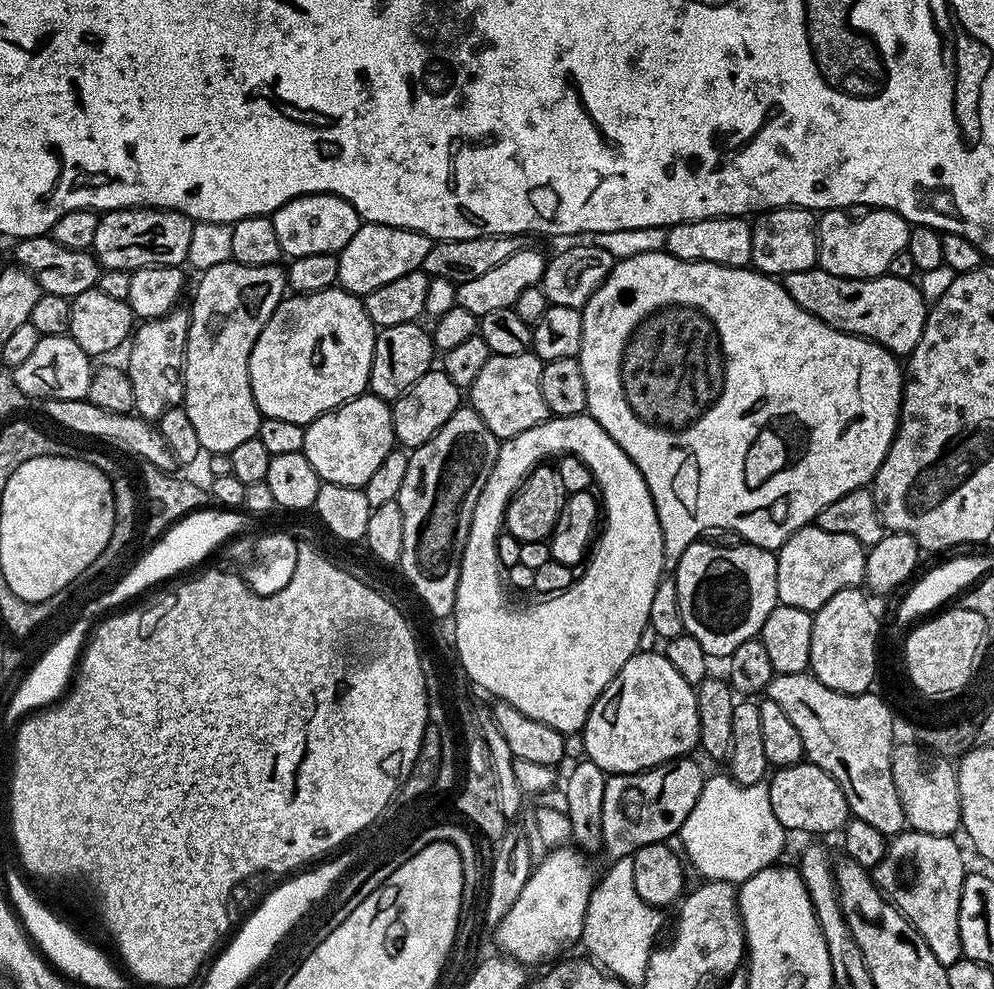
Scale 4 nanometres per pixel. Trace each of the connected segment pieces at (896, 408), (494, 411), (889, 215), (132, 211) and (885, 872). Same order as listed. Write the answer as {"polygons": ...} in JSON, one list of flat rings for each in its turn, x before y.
{"polygons":[[[667,250,635,252,630,258,616,260,613,265,613,268,608,272,608,277,597,288,595,285,591,289,588,300,584,303,580,314,582,318,582,342,580,343,578,359,586,386,586,402,588,403,586,412,587,415,596,419,598,426,602,426,602,430,606,430,606,434,610,434,610,438,614,438,614,442,618,442,618,446,622,446,622,450,626,450,626,454,634,462,634,466,638,466,656,507,658,522,662,530,665,557,678,558,688,549,688,545,697,543,701,537,711,532,713,528,729,528,738,533,741,541,756,544,760,548,778,550,799,528,809,527,815,521,816,515,826,506,830,506,830,502,836,502,838,498,850,494,855,488,871,485,872,480,876,477,878,466,882,466,882,462,888,453,888,447,892,445,892,440,896,436,896,426,900,419,900,397,904,387,905,373,902,371,901,361,893,356,888,349,872,340,865,340,862,336,854,336,851,332,842,332,838,328,831,328,826,322,822,322,816,316,811,316,809,312,802,310,802,306,798,306,798,302,794,302,794,298,790,298,790,294,777,277,765,276,763,272,758,272,751,266,731,268,725,264,715,264,705,260,683,260,677,256,672,256]],[[529,350,509,356,489,355,486,366,478,370,478,378,474,378,472,387,467,389,466,400,480,415,489,433,495,439,497,436,497,441,512,440,522,434,522,430,530,430,530,426,538,426,543,420,549,419,550,413,542,398,544,365,545,361]],[[830,208,818,216,818,264,835,276,851,280,872,280,887,273,894,254,908,247,909,223,897,212,868,210,865,216]],[[114,208,100,216,90,248,104,270,122,270,131,274,146,266,175,268,188,259,193,223,186,214,175,212,173,208]],[[905,830,889,843,883,860,874,869,874,883,881,892,887,894,896,909,918,930,918,934,930,946,934,958,945,966,956,963,961,959,960,930,958,928,958,910,960,909,960,895,962,882,966,875,966,867,960,861,960,848,957,841,950,836,935,836]]]}

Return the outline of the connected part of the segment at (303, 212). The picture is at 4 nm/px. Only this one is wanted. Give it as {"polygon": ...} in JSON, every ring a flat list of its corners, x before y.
{"polygon":[[310,192,306,196,295,196,271,213,271,217,274,230,278,233,280,251,288,258,315,252,339,254,346,242,354,238,362,223,360,214,350,202,329,192]]}

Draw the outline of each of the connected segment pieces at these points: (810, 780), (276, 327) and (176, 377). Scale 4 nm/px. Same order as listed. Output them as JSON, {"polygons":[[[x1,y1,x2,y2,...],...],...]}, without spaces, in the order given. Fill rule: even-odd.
{"polygons":[[[803,760,794,766,775,769,767,785,774,816,785,831,838,834,851,819,849,804,841,787,834,781,832,775,817,764]],[[333,286,317,292,285,295,264,323,264,329,258,334,248,359,250,390,261,417,283,418,286,422,307,426,323,412,345,404,356,396,365,395,377,331,376,325,366,314,363,299,345,288]],[[177,306,165,316,148,318,135,329,127,345,126,371,134,390,134,408,146,420,159,421,167,408,175,408,184,399,184,355,188,341,187,307]]]}

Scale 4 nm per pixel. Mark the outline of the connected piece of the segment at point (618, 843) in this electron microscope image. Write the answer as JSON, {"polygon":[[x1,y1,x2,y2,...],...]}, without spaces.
{"polygon":[[681,758,662,764,659,768,649,768,646,772,609,775,605,786,605,800,602,802,603,851,608,851,612,858,628,858,642,846,667,841,667,836,675,837,682,822,686,822,686,814,694,810,694,802,698,802,698,794,705,779,706,772,692,758]]}

